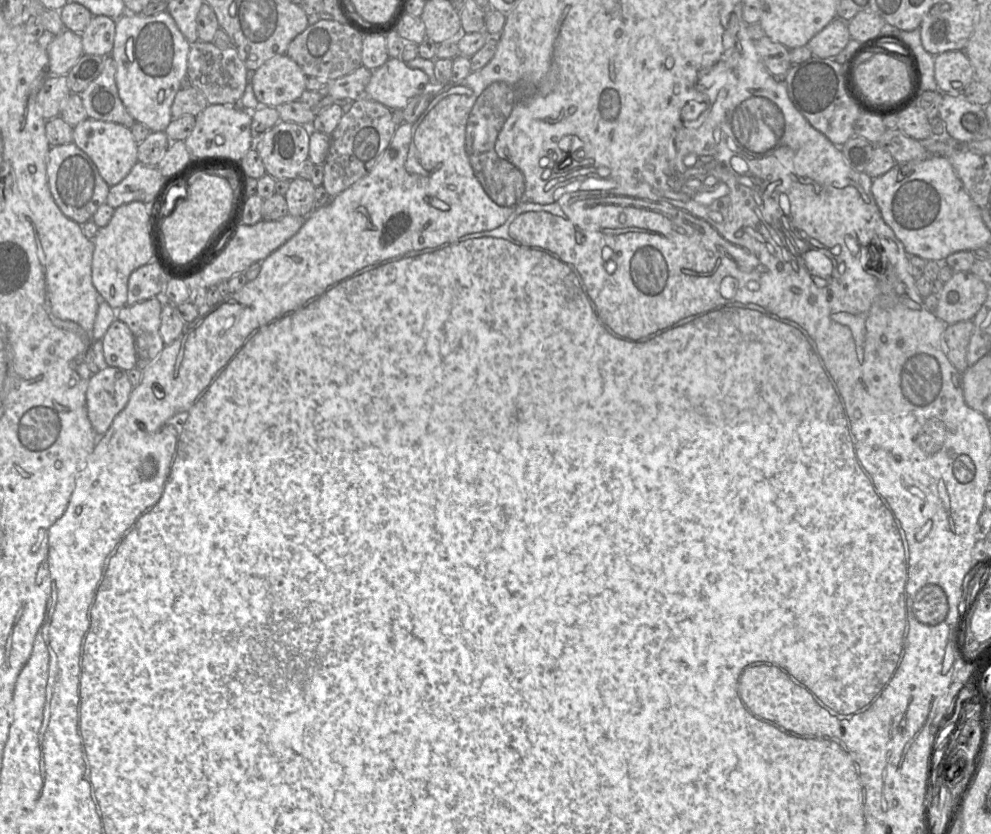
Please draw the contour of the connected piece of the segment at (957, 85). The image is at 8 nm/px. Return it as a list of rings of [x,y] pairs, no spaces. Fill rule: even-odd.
[[[950,50],[934,55],[934,78],[943,94],[963,95],[974,79],[974,70],[963,50]]]

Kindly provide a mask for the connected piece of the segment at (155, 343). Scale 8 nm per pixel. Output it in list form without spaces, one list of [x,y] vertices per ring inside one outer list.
[[[153,297],[116,310],[116,318],[125,323],[135,338],[136,368],[144,370],[163,350],[160,335],[163,299]]]

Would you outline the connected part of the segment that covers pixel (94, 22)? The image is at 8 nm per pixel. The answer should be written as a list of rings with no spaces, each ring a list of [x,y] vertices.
[[[99,15],[93,16],[86,29],[80,33],[83,51],[85,54],[110,56],[114,46],[114,39],[116,33],[116,21],[108,16]]]

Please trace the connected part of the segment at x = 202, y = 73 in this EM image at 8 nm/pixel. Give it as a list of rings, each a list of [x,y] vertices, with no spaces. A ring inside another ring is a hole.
[[[196,41],[191,44],[187,62],[187,77],[192,87],[200,90],[208,104],[237,105],[247,85],[248,69],[232,46],[219,49],[212,42]]]

